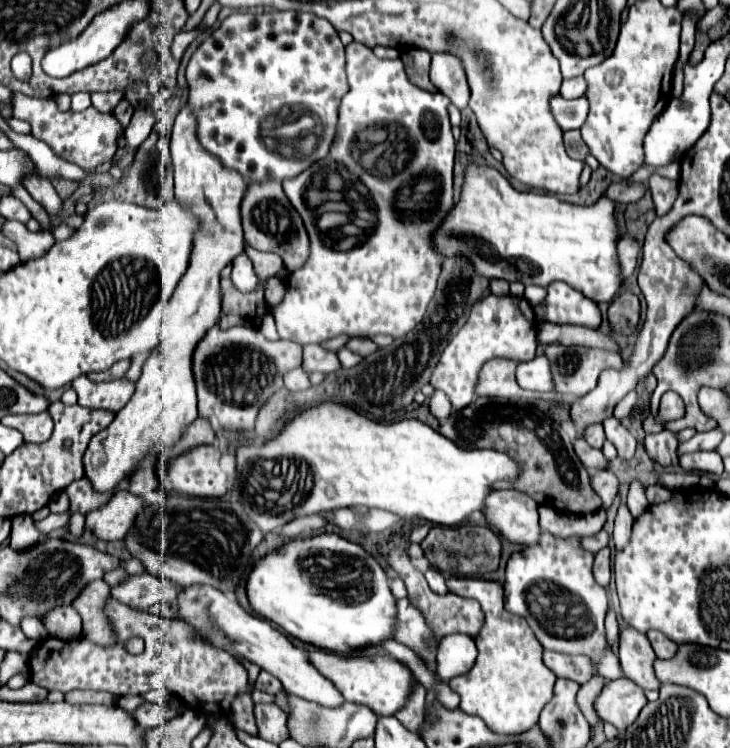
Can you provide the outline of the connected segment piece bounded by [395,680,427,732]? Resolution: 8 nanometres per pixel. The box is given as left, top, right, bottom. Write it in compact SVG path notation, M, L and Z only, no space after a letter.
M415 680L415 686L411 688L411 694L407 698L407 704L395 712L395 718L411 732L419 732L419 728L425 722L425 694L427 690Z

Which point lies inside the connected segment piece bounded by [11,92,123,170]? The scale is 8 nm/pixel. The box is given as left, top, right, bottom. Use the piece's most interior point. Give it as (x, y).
(89, 138)

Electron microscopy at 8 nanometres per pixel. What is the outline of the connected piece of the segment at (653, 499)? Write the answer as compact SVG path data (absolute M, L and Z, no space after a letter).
M657 484L649 486L645 490L645 494L647 494L649 504L661 504L661 502L667 502L671 498L671 490L663 488L663 486L657 486Z

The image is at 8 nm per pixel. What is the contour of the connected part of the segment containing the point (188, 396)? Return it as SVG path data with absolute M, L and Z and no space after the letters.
M185 106L173 128L171 136L171 156L173 156L173 168L175 168L175 196L179 198L179 204L187 208L189 212L195 214L199 220L199 228L195 230L193 236L193 246L191 246L191 264L187 266L187 272L179 280L165 312L163 312L163 322L161 322L161 342L159 346L149 354L141 368L141 376L135 382L135 394L131 400L115 414L113 422L93 436L87 452L85 452L85 476L91 478L91 484L95 486L97 492L107 492L113 490L123 478L127 478L135 466L141 462L141 458L153 448L165 448L177 442L177 438L183 434L183 430L197 418L197 394L195 394L195 378L193 378L193 352L199 344L199 340L211 330L221 314L221 290L219 290L219 272L245 248L243 240L243 228L241 228L241 216L239 216L239 204L245 194L245 180L235 174L235 170L223 170L203 146L199 146L199 140L195 138L195 118Z

